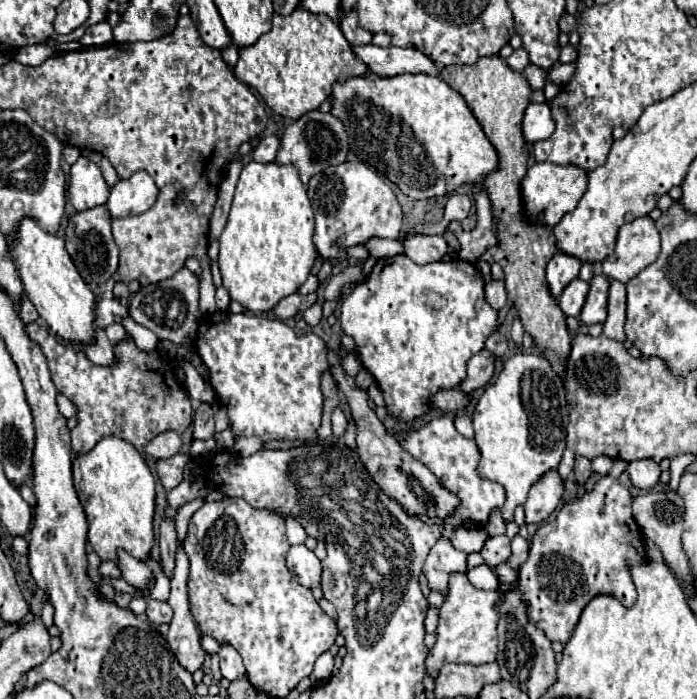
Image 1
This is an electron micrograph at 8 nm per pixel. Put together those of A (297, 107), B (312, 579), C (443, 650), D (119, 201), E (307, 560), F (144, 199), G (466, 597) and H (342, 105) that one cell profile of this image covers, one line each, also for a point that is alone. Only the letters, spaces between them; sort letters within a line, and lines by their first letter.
A
B E
C G
D F
H

